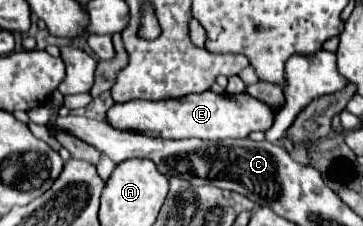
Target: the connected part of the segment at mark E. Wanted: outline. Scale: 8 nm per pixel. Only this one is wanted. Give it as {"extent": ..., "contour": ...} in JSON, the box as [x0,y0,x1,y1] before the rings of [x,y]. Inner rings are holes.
{"extent":[107,92,275,140],"contour":[[[199,92],[177,100],[133,100],[125,104],[115,104],[107,112],[107,122],[113,128],[133,130],[151,134],[153,138],[203,138],[203,140],[223,140],[223,138],[247,138],[251,132],[265,132],[271,128],[275,112],[269,104],[255,100],[249,94],[215,94]]]}

